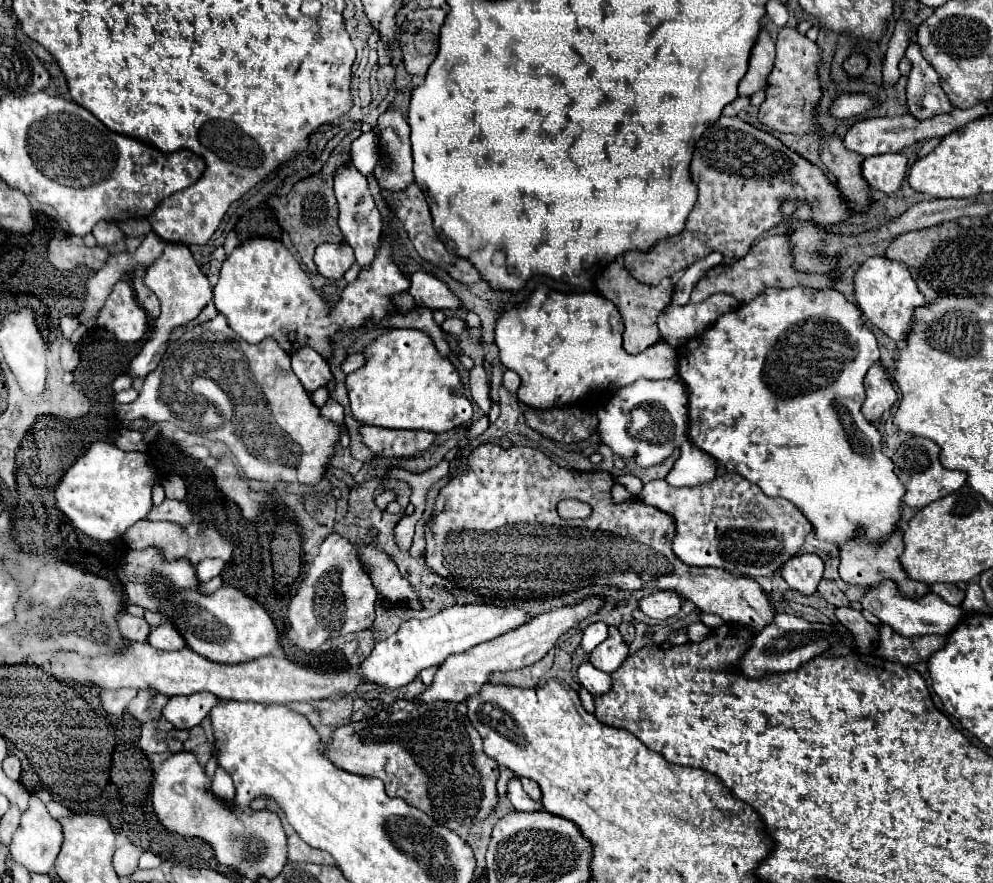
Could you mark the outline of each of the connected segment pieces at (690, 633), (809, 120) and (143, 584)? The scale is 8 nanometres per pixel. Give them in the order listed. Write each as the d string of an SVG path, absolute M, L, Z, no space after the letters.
M695 621L695 623L689 623L687 627L685 627L685 631L687 631L687 637L689 637L689 641L697 641L697 643L701 643L707 635L709 635L709 627L705 627L703 623L699 623L699 621Z
M783 27L777 37L777 57L775 67L767 79L769 91L759 107L759 121L775 131L781 133L797 133L797 135L811 135L817 133L819 127L813 123L813 109L821 97L821 85L817 77L817 63L821 53L819 47L803 33L793 27Z
M147 547L147 551L129 551L117 569L117 577L129 605L139 605L145 611L167 615L167 619L179 629L189 649L205 659L217 663L243 663L223 659L245 657L245 661L251 661L279 649L277 629L259 603L239 593L235 587L221 587L215 593L201 593L195 567L191 567L187 559L167 563L165 559L159 559L159 551L155 551L155 547Z

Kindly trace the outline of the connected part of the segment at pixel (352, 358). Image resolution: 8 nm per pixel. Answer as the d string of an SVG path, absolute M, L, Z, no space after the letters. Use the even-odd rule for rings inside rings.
M351 353L351 355L345 359L345 363L341 365L341 369L343 369L343 373L347 375L347 373L351 373L351 371L357 371L363 363L365 363L365 355L363 355L363 353Z

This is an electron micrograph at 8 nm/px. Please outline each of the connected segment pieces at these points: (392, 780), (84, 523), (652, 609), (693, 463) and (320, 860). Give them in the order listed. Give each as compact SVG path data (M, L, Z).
M397 699L373 719L337 727L331 733L331 741L325 745L323 753L335 767L347 773L381 779L389 797L401 797L403 801L407 801L407 805L427 813L431 819L453 831L461 827L471 827L487 819L499 803L499 795L495 789L499 765L483 753L483 741L467 719L465 701L417 703L409 699Z
M97 441L63 475L55 489L55 505L85 535L99 541L111 541L121 537L133 523L151 511L153 483L155 467L145 453L125 453L117 445Z
M655 591L639 601L639 609L653 619L667 619L679 613L681 599L675 591Z
M691 441L683 443L681 455L675 461L673 469L665 477L665 481L673 487L695 487L701 483L709 483L715 479L717 461L711 459L705 451L699 451Z
M293 833L289 839L289 861L309 861L309 863L317 863L317 865L335 865L335 861L331 859L331 855L319 851L319 849L313 849L309 845L303 843L303 839L299 839L297 833Z

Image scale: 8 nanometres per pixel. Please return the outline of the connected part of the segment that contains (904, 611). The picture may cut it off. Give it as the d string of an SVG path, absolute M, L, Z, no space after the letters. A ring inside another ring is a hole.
M885 581L879 587L871 587L867 589L865 597L863 597L863 609L871 611L873 615L877 615L883 623L887 623L889 627L893 627L899 635L905 637L913 637L913 635L949 635L955 625L963 619L963 609L961 607L953 607L949 603L945 603L939 595L935 593L927 593L921 599L905 599L897 589L893 581Z

